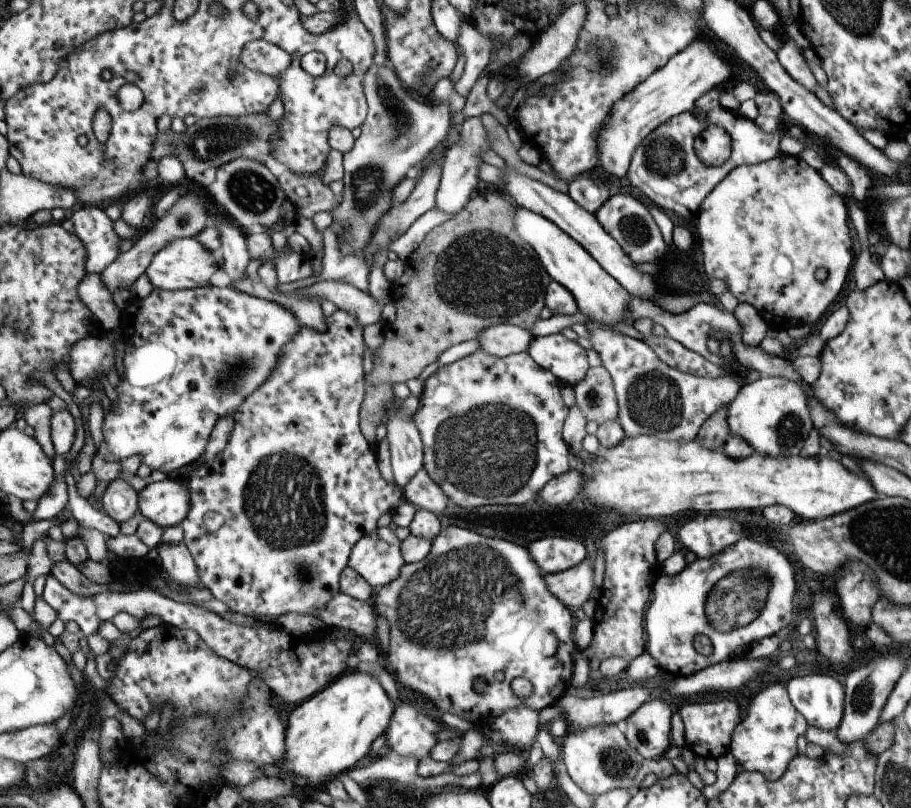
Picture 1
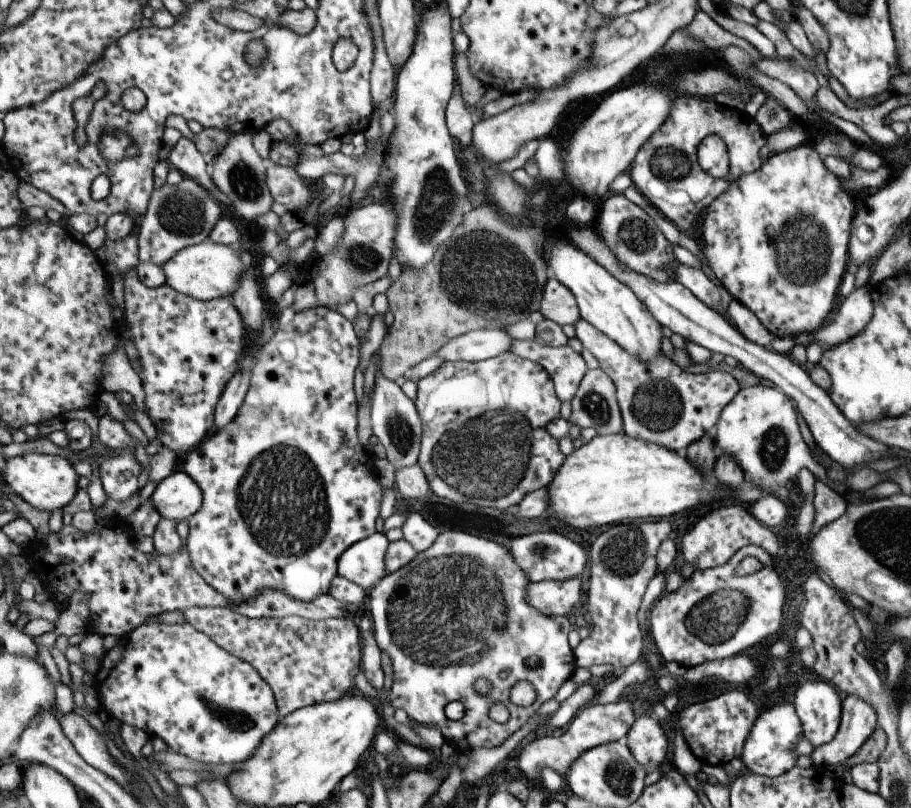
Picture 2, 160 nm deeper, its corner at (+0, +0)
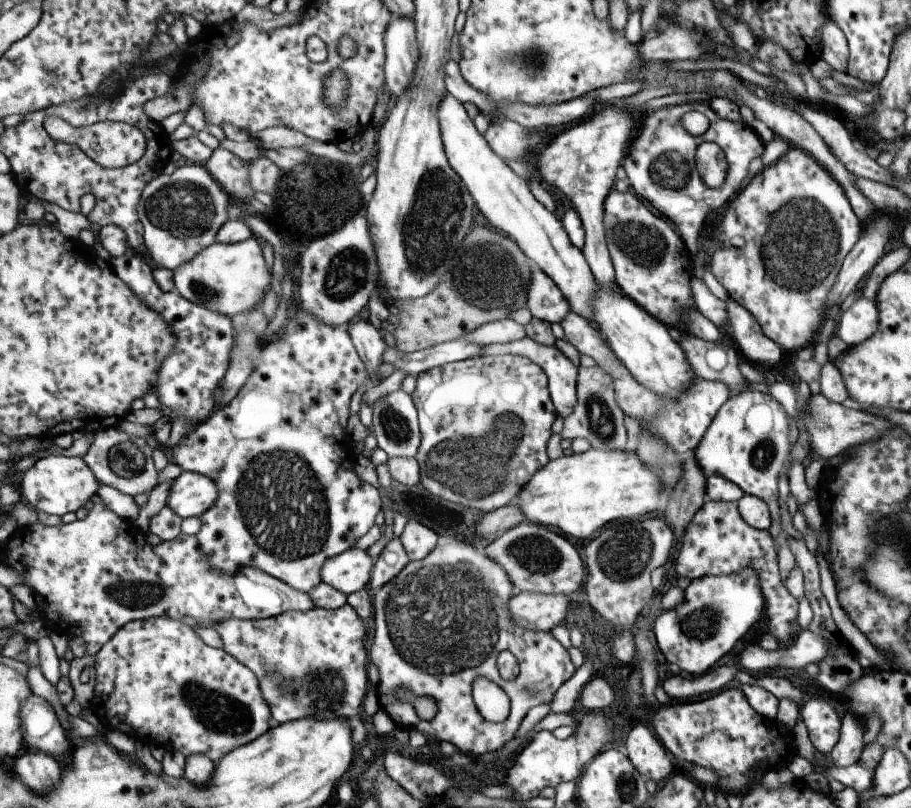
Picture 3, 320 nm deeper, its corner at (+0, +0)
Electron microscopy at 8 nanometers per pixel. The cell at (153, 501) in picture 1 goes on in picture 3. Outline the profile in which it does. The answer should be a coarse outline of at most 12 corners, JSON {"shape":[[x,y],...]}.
{"shape":[[185,471],[167,505],[183,518],[200,517],[219,498],[212,478]]}

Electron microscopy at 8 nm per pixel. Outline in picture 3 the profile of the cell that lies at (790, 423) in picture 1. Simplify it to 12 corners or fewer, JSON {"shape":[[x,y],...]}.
{"shape":[[747,389],[721,404],[690,452],[765,502],[778,550],[777,474],[787,420]]}

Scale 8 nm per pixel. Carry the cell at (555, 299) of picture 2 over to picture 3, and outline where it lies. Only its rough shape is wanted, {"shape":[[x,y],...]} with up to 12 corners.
{"shape":[[533,266],[532,317],[559,323],[571,311],[555,283]]}

